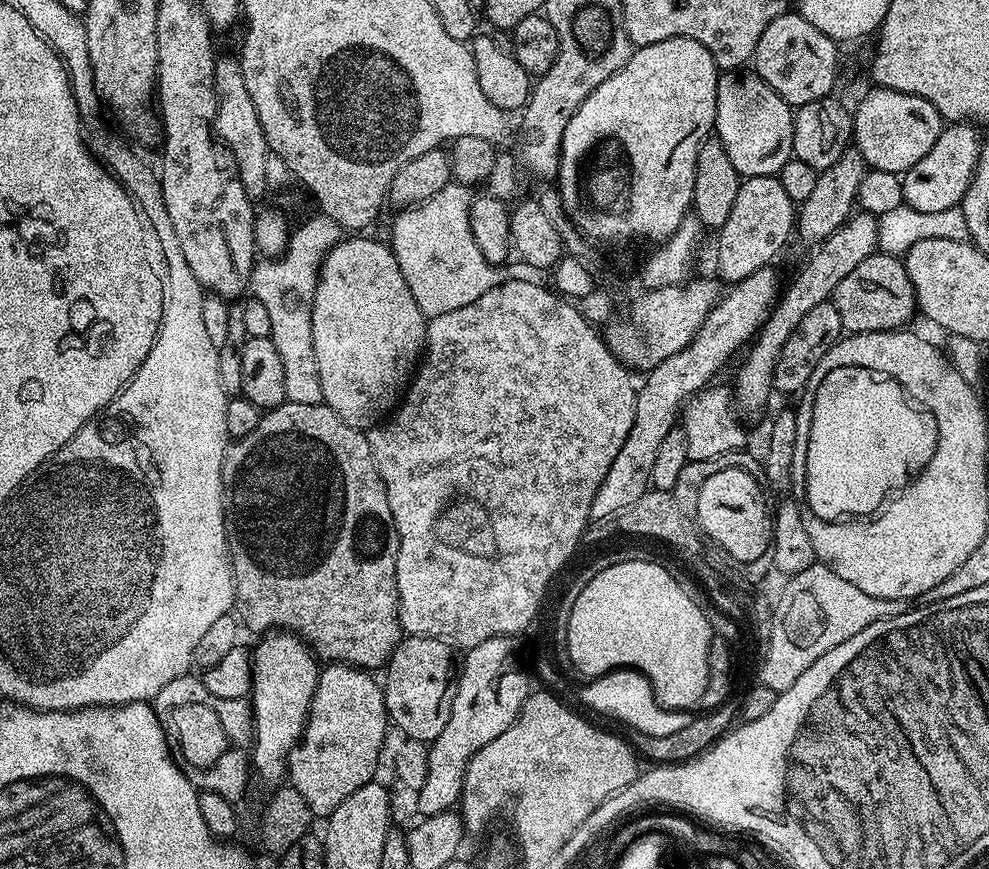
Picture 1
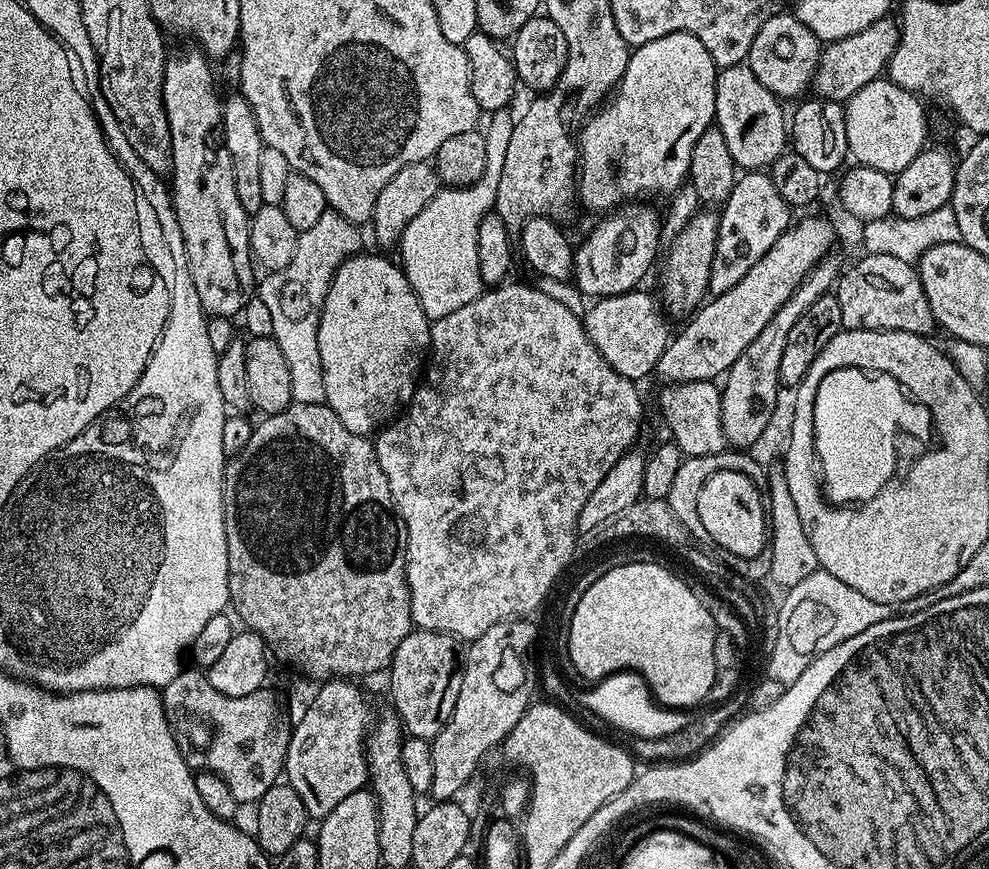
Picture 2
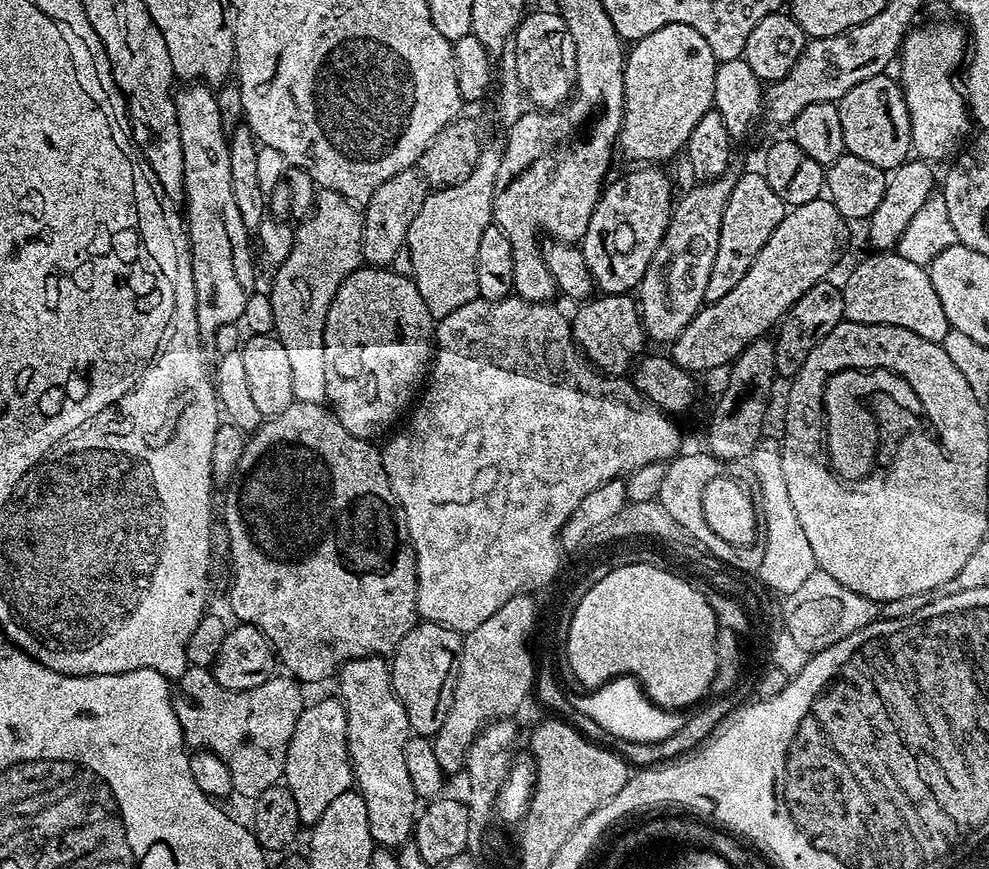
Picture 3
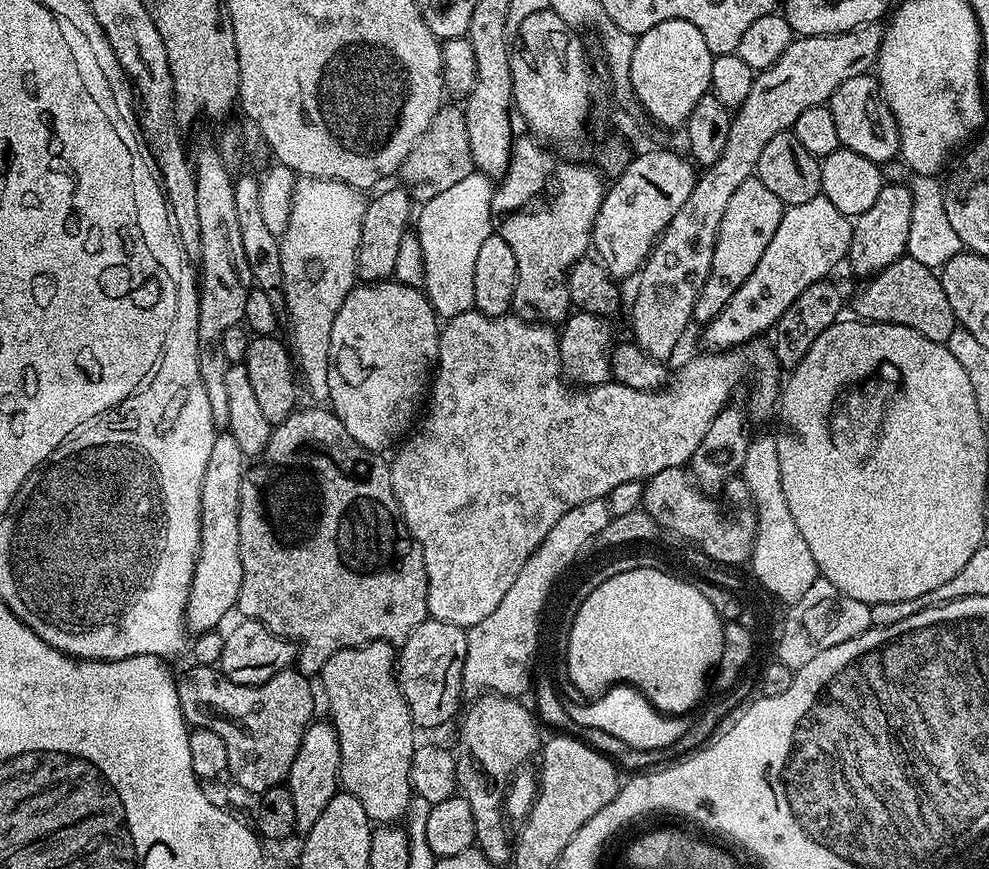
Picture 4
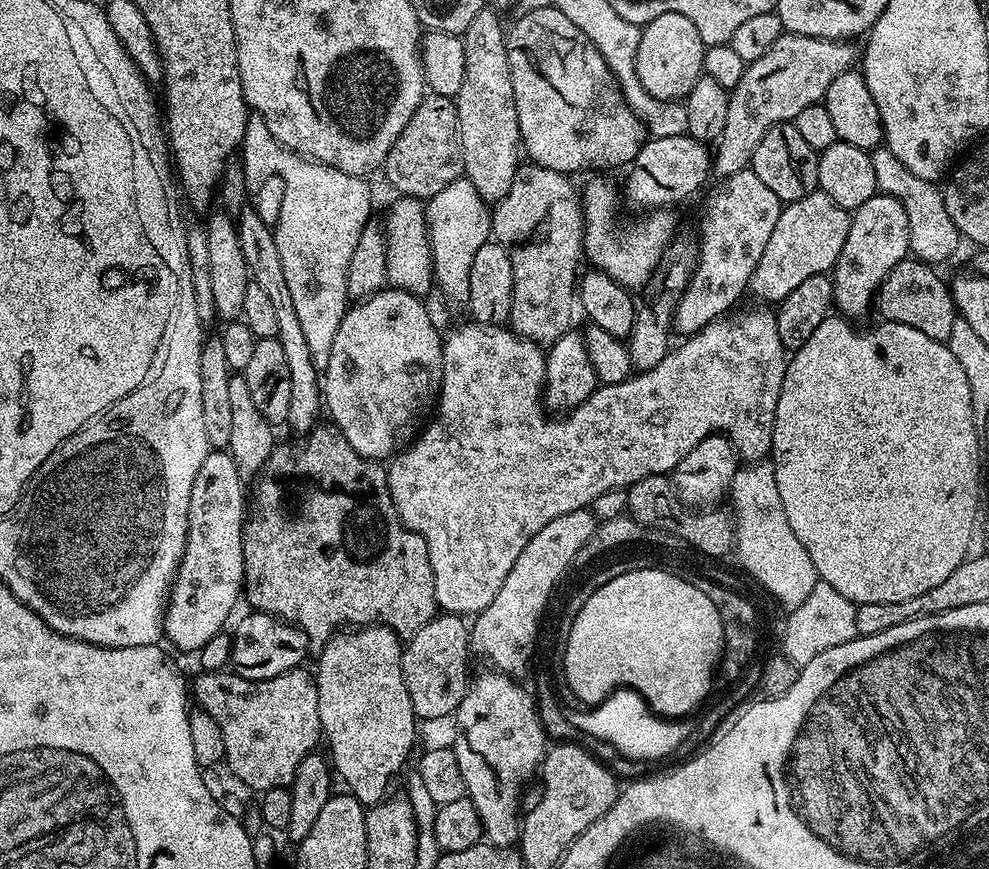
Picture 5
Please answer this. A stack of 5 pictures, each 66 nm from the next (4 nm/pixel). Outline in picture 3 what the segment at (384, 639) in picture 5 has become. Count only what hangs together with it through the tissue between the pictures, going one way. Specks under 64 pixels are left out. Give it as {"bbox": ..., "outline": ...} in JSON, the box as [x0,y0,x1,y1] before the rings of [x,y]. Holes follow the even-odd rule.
{"bbox":[338,655,418,850],"outline":[[[383,655],[345,660],[338,673],[339,699],[348,715],[348,753],[352,778],[366,802],[373,845],[399,850],[413,839],[418,797],[406,770],[406,742],[410,729],[406,710],[392,688],[392,670]]]}

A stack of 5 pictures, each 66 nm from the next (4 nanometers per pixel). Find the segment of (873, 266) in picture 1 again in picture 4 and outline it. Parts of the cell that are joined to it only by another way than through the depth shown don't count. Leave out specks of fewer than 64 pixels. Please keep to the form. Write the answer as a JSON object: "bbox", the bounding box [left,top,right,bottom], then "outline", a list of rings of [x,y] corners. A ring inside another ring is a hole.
{"bbox":[855,256,958,344],"outline":[[[901,256],[865,284],[868,285],[856,300],[855,315],[859,319],[873,324],[910,326],[910,330],[918,330],[922,338],[930,338],[930,342],[939,344],[947,344],[950,334],[954,334],[958,326],[956,315],[954,310],[950,310],[950,298],[946,298],[946,290],[942,290],[939,275],[914,257]]]}

